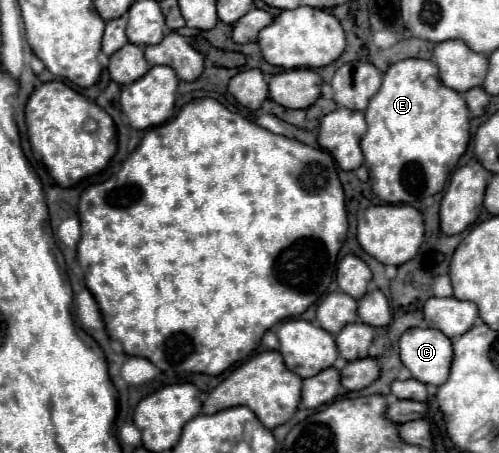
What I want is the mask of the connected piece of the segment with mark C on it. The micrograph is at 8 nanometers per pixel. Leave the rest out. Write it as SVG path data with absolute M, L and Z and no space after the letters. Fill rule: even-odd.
M412 328L400 338L402 364L424 384L440 386L448 380L452 340L436 328Z

